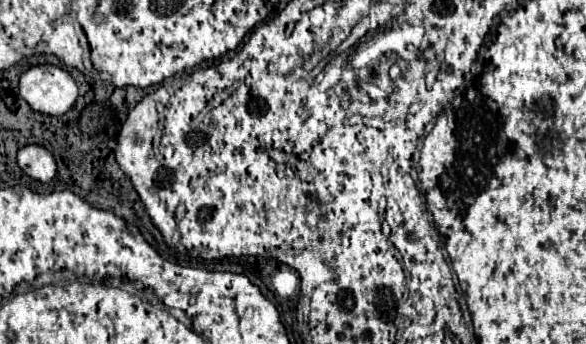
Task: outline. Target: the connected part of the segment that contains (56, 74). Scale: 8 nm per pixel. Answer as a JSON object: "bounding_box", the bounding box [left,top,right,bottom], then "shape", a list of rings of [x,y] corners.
{"bounding_box":[19,65,77,115],"shape":[[[35,65],[19,77],[19,95],[33,111],[65,115],[75,105],[77,83],[57,65]]]}

